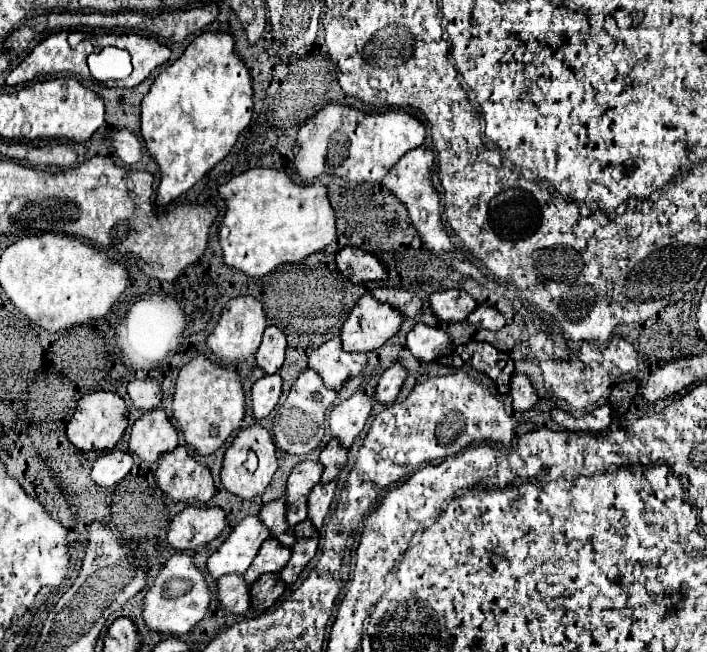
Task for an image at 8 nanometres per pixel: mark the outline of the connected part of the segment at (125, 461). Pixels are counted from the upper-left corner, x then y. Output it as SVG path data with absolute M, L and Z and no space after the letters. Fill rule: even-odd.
M112 450L112 452L106 452L102 454L92 470L90 470L90 478L96 486L114 486L118 484L128 472L130 468L134 466L134 458L126 452L120 452L120 450Z

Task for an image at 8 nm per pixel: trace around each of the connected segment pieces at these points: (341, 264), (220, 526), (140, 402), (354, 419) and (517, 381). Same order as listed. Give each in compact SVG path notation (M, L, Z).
M342 248L336 254L336 266L352 282L376 282L386 278L386 270L378 258L360 248Z
M188 506L168 526L166 544L174 550L196 550L212 542L226 526L222 508Z
M134 380L128 384L128 396L140 410L154 410L162 400L160 386L152 380Z
M358 392L348 400L340 402L338 406L334 406L330 412L332 436L348 448L354 442L354 438L362 432L368 420L368 414L372 410L372 404L374 404L374 398Z
M514 374L510 380L510 396L512 396L512 408L514 410L530 410L538 396L530 384L530 380L524 374Z

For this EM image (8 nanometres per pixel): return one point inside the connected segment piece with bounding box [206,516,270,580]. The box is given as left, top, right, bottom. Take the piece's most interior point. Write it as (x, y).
(238, 550)

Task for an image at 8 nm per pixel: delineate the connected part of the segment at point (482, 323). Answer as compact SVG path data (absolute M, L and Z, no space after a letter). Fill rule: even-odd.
M480 304L474 308L474 312L468 316L468 322L474 324L476 328L486 328L486 330L502 330L504 316L500 316L498 310L494 310L492 306Z

